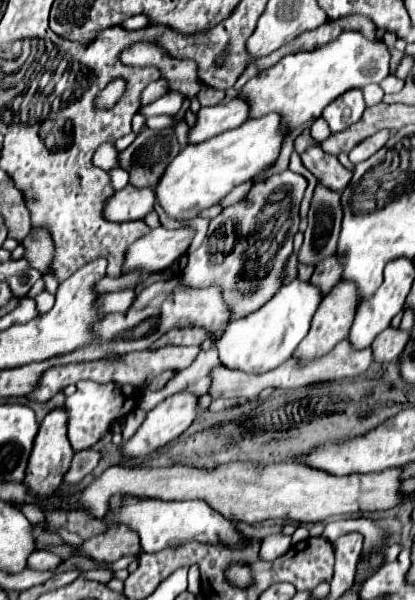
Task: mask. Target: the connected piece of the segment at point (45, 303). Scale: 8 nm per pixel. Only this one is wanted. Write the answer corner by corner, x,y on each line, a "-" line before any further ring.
48,292
38,294
34,300
36,300
36,308
38,308
38,312
48,312
48,310
54,306
54,296
48,294

